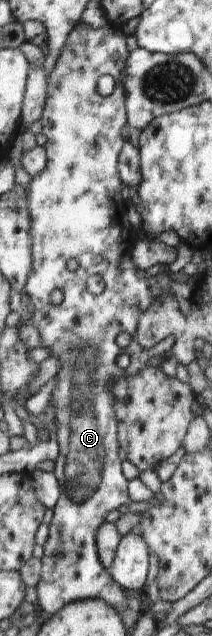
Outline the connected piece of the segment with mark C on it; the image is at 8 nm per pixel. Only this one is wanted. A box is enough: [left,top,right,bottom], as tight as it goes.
[23,21,194,616]

